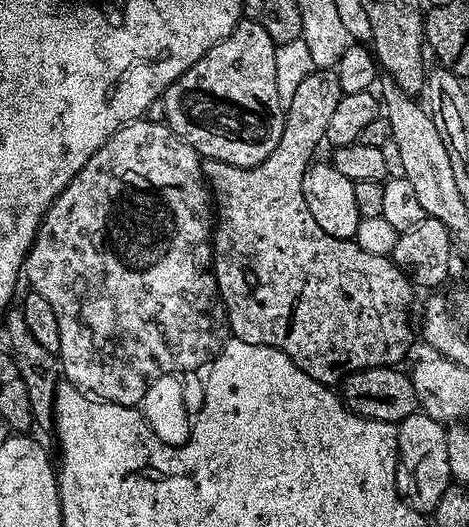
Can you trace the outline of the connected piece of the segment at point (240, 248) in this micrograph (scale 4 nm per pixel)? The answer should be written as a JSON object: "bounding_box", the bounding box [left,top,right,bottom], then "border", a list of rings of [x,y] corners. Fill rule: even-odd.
{"bounding_box":[203,70,413,385],"border":[[[313,70],[309,73],[309,77],[305,77],[305,81],[301,81],[297,93],[293,93],[293,101],[286,104],[281,141],[277,141],[277,149],[273,149],[273,153],[269,153],[265,161],[261,161],[255,167],[234,167],[216,159],[208,159],[203,163],[203,178],[209,184],[209,191],[213,196],[213,207],[217,212],[217,218],[213,223],[213,270],[219,286],[219,295],[223,298],[223,304],[227,310],[227,325],[230,334],[249,345],[276,347],[278,351],[292,359],[297,369],[309,373],[309,377],[313,377],[317,382],[328,385],[342,384],[345,376],[353,371],[402,364],[399,362],[406,357],[407,350],[411,347],[411,319],[406,315],[406,311],[411,307],[411,291],[413,292],[411,280],[404,275],[399,266],[392,263],[390,256],[367,253],[355,244],[354,239],[329,237],[319,228],[317,221],[313,221],[313,213],[309,213],[309,205],[305,205],[303,178],[316,158],[315,146],[319,142],[321,144],[324,142],[329,129],[329,120],[337,109],[337,101],[343,94],[334,70]]]}

